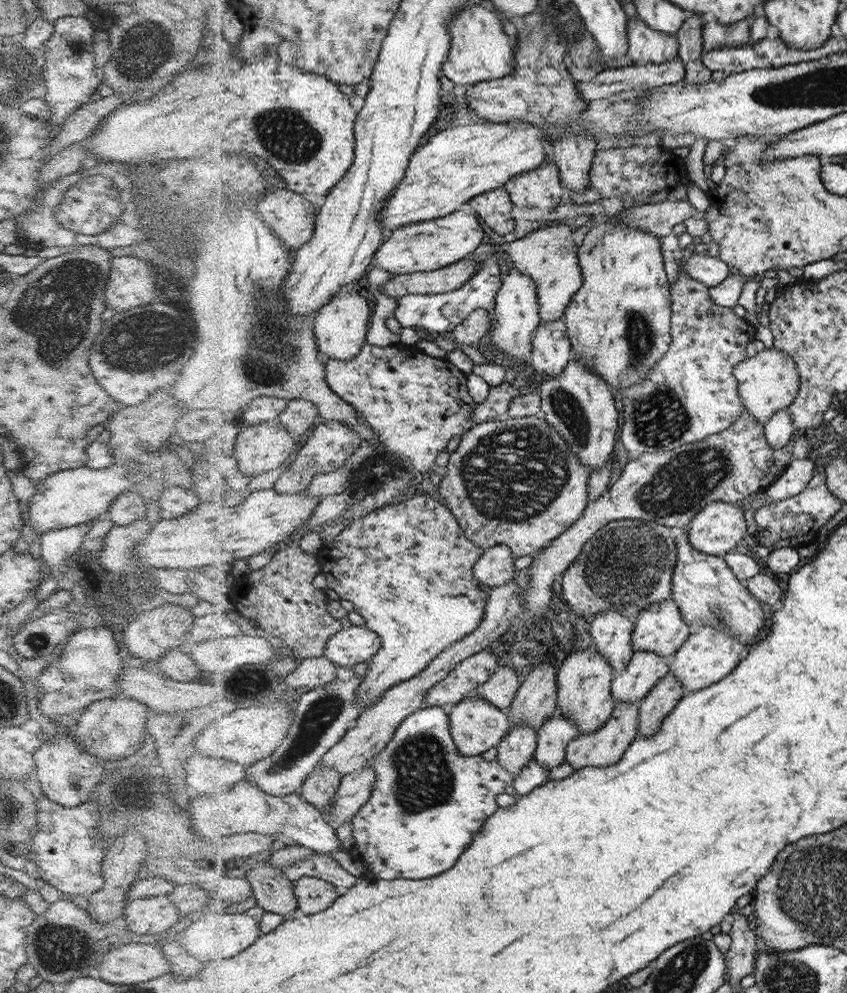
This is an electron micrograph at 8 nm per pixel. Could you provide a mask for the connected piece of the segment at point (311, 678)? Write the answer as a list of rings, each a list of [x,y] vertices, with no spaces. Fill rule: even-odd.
[[[302,658],[295,671],[284,678],[294,692],[318,688],[338,680],[338,666],[330,658]]]

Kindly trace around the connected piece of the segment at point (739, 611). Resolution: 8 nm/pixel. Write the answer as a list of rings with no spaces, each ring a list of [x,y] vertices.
[[[688,528],[682,532],[677,538],[678,543],[678,564],[673,570],[673,592],[670,598],[676,601],[678,608],[681,609],[681,615],[685,621],[696,628],[714,627],[723,631],[730,631],[744,643],[750,644],[756,642],[756,638],[760,638],[760,628],[766,626],[766,616],[760,608],[760,600],[757,599],[746,587],[744,581],[741,581],[722,558],[700,552],[690,544]]]

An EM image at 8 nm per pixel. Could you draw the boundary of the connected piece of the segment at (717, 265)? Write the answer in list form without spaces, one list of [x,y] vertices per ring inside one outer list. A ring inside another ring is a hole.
[[[705,232],[705,234],[697,240],[707,246],[711,245],[711,251],[706,250],[704,254],[686,253],[685,256],[678,261],[680,265],[679,272],[688,272],[694,280],[699,280],[702,284],[705,284],[707,288],[718,286],[720,282],[726,280],[726,278],[731,275],[732,269],[729,264],[726,264],[726,261],[722,261],[715,253],[710,232]]]

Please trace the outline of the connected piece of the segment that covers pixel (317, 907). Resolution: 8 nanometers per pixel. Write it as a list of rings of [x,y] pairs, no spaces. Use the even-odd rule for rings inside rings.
[[[316,877],[300,879],[295,889],[300,908],[306,915],[328,910],[341,897],[335,884]]]

